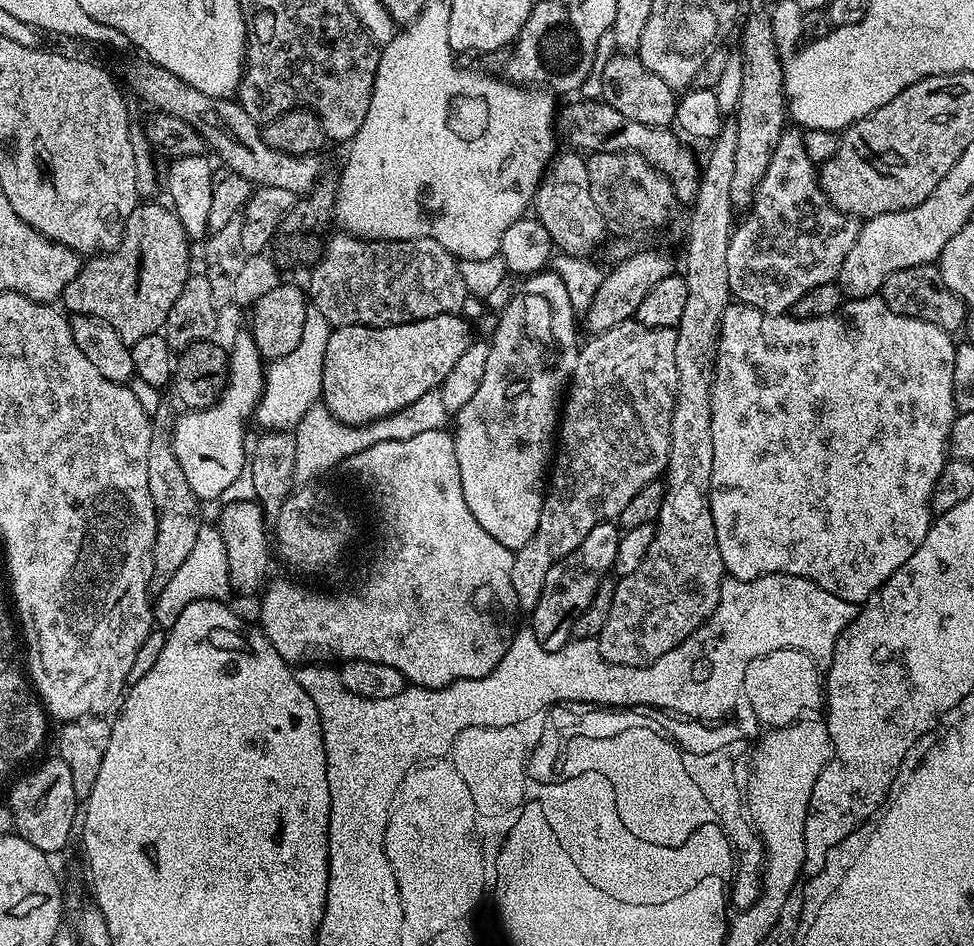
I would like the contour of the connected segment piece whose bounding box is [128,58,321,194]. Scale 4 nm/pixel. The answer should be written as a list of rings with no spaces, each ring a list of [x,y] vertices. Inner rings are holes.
[[[136,58],[132,65],[128,68],[128,84],[132,87],[132,92],[140,100],[145,100],[148,104],[153,104],[156,112],[165,112],[167,115],[174,115],[180,118],[187,125],[192,126],[194,130],[201,136],[203,143],[210,149],[211,155],[221,160],[223,167],[227,171],[234,174],[242,174],[242,178],[249,180],[253,186],[265,188],[266,186],[278,186],[282,190],[290,190],[297,194],[309,192],[310,189],[317,187],[320,176],[320,156],[313,154],[310,156],[290,156],[282,154],[266,146],[264,134],[261,125],[254,122],[254,118],[250,118],[250,114],[246,114],[246,110],[242,110],[242,106],[235,99],[225,98],[222,96],[211,96],[210,94],[202,94],[202,90],[194,90],[194,86],[190,86],[186,82],[182,82],[182,78],[178,78],[174,74],[170,74],[170,70],[166,70],[162,66],[152,63],[147,58]]]

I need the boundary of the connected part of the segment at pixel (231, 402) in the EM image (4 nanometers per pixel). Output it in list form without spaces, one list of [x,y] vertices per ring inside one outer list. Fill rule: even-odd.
[[[247,331],[240,332],[228,352],[228,383],[219,400],[208,408],[185,411],[185,416],[175,417],[170,428],[174,458],[190,482],[190,490],[202,502],[219,501],[223,492],[241,473],[246,457],[243,454],[244,420],[251,421],[256,404],[264,389],[265,361],[258,346],[254,346]]]

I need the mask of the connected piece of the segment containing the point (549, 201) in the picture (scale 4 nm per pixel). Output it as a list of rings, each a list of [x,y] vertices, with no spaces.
[[[568,150],[565,156],[560,154],[553,159],[536,187],[534,216],[542,222],[542,226],[546,226],[553,245],[565,256],[588,258],[600,243],[605,243],[604,219],[602,214],[598,214],[598,206],[594,206],[594,197],[590,194],[588,161],[583,155],[580,157],[575,151]]]

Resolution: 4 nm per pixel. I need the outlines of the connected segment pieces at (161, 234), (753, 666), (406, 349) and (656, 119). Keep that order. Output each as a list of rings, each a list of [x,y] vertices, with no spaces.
[[[137,203],[130,218],[126,218],[120,245],[110,253],[97,254],[81,263],[80,273],[64,291],[63,311],[72,316],[93,316],[95,320],[105,320],[114,326],[114,330],[118,330],[118,334],[129,346],[138,342],[138,338],[157,335],[164,327],[166,314],[170,314],[170,306],[174,306],[174,298],[182,294],[184,284],[188,281],[188,247],[188,235],[182,230],[182,222],[178,222],[171,207]]]
[[[772,648],[768,652],[762,652],[758,656],[752,656],[748,662],[748,670],[744,672],[736,692],[746,684],[746,702],[748,706],[742,706],[740,712],[752,714],[760,724],[772,724],[780,726],[784,732],[803,727],[804,724],[820,724],[828,726],[826,719],[826,677],[828,667],[816,661],[816,656],[809,648]]]
[[[442,314],[385,328],[333,328],[330,342],[326,342],[322,403],[344,424],[381,420],[410,406],[410,402],[418,402],[422,394],[437,391],[473,339],[473,325],[460,314]]]
[[[615,54],[604,64],[600,72],[600,92],[605,104],[614,106],[618,114],[642,122],[642,126],[654,128],[669,127],[676,118],[677,89],[671,88],[658,74],[646,70],[646,66],[636,54]]]

